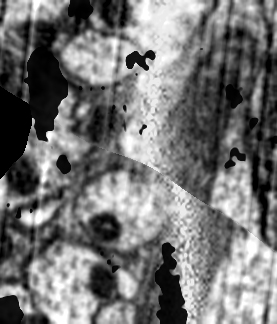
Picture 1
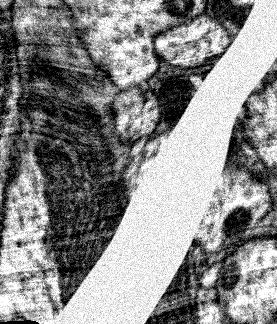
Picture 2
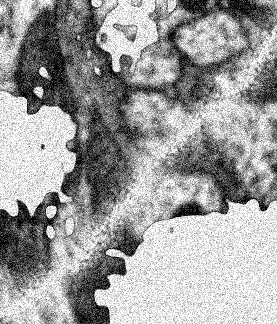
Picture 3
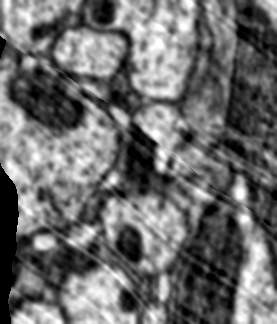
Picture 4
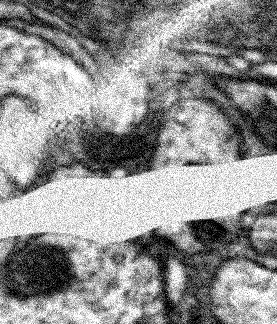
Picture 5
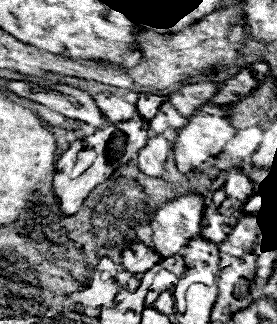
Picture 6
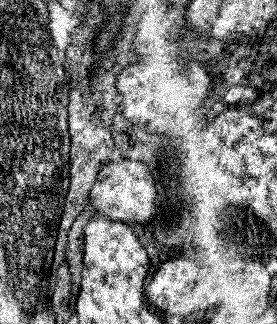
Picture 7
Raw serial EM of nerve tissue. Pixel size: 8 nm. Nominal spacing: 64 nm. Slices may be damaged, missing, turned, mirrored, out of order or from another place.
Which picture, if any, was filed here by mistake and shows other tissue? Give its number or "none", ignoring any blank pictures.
6

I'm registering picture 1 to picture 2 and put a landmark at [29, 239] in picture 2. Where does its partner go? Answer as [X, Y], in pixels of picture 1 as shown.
[253, 259]

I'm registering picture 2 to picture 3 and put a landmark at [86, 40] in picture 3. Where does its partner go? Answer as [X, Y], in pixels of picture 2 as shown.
[57, 35]

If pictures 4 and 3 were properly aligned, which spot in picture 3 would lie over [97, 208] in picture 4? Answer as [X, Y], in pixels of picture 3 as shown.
[218, 192]

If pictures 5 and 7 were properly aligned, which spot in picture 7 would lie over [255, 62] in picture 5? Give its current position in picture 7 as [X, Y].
[64, 63]

